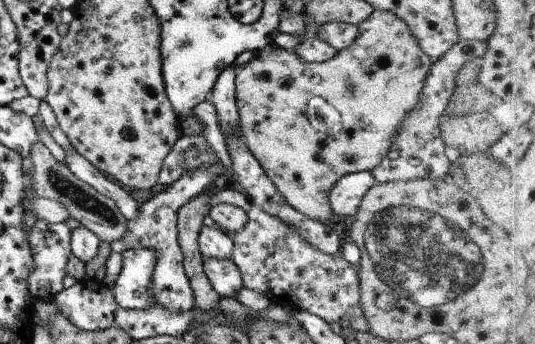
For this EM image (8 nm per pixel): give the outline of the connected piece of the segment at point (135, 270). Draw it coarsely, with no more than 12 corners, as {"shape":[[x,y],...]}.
{"shape":[[154,248],[124,249],[112,288],[127,310],[150,308]]}

